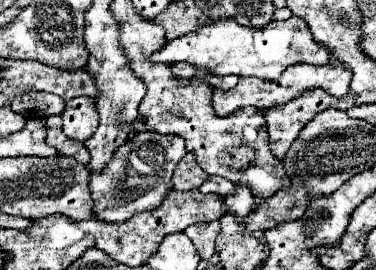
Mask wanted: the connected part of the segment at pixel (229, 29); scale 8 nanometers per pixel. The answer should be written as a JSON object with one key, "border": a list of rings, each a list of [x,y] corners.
{"border":[[[291,17],[287,21],[271,21],[263,29],[243,27],[235,19],[219,19],[197,27],[195,31],[181,35],[179,39],[167,41],[165,47],[149,55],[151,63],[173,65],[185,61],[197,69],[203,69],[211,75],[239,75],[239,77],[259,77],[259,79],[277,79],[283,71],[297,63],[309,65],[329,65],[331,53],[313,41],[307,23],[301,17]]]}

